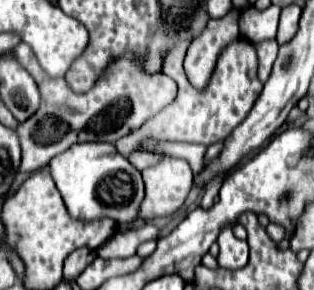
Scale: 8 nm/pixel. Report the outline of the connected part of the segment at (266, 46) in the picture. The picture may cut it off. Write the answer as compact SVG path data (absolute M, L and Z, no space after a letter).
M266 39L266 41L260 41L260 43L254 43L254 49L258 53L258 79L262 83L266 83L268 77L270 77L272 63L274 63L276 53L278 53L278 41Z

